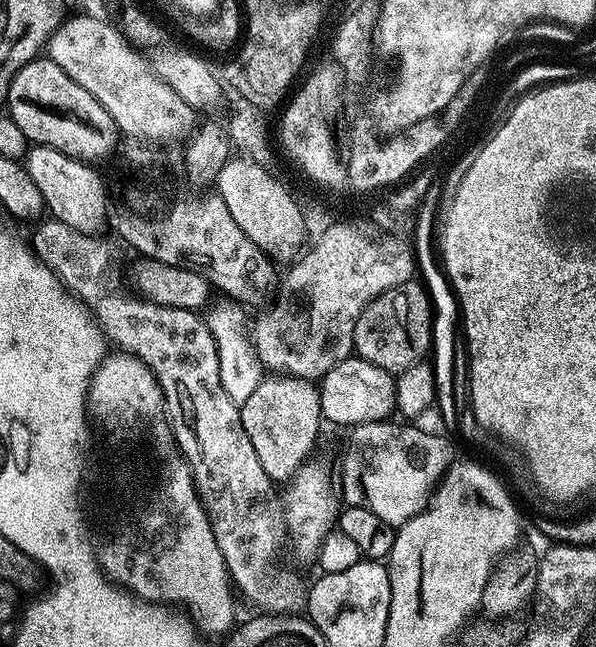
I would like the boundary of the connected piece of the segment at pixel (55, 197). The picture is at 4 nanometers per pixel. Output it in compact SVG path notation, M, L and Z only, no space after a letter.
M29 147L26 167L34 186L42 193L45 209L51 219L61 220L66 226L87 236L96 236L110 220L110 192L106 180L95 172L91 163L75 160L53 148Z

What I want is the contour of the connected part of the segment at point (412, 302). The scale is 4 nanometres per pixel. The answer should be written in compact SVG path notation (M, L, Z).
M415 279L390 288L366 304L354 326L353 346L357 357L382 370L399 374L429 355L432 347L434 309L423 285Z

